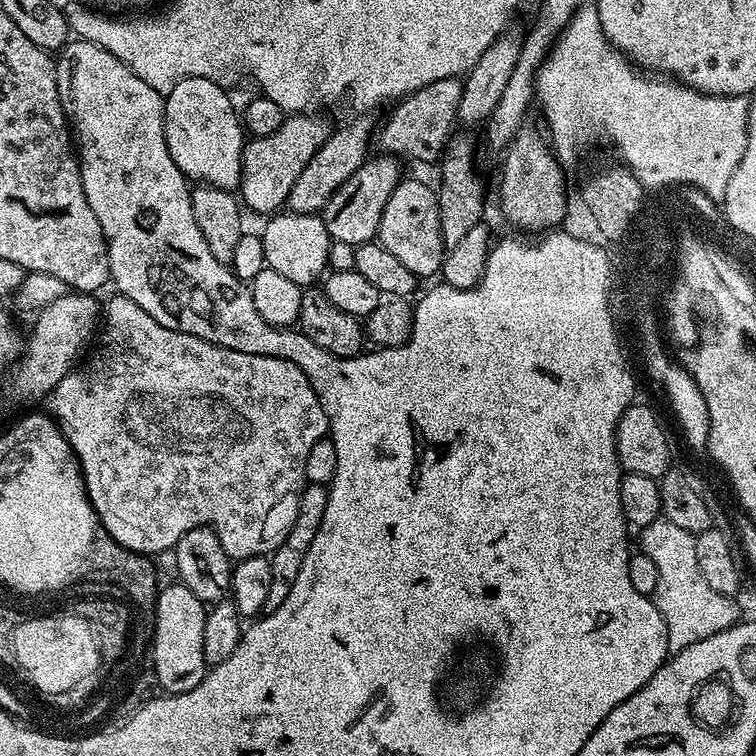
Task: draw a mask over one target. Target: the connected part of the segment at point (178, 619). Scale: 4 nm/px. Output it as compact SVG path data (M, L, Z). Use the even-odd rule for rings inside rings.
M173 582L169 588L161 587L156 593L156 627L152 634L150 657L156 671L155 683L160 683L165 693L175 694L194 690L202 682L204 673L210 665L204 661L202 646L204 645L204 618L206 606L182 583Z

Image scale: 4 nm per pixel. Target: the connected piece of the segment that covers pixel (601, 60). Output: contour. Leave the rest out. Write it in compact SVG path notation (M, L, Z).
M595 6L579 8L552 45L543 66L536 71L534 100L540 103L544 124L552 131L550 147L561 165L574 163L590 140L609 140L624 159L623 167L631 170L648 190L687 186L719 201L726 194L730 174L738 170L738 162L746 154L748 96L708 96L663 75L649 74L608 43Z

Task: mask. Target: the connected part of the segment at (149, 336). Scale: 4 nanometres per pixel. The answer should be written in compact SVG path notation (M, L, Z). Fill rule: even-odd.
M112 294L108 304L106 300L103 305L98 343L91 349L87 359L68 372L66 378L62 378L62 382L58 382L58 386L52 389L51 400L51 415L75 452L76 459L80 461L88 498L100 515L104 528L119 544L141 554L175 549L182 534L201 526L210 526L215 530L222 550L226 550L226 554L234 562L255 556L268 556L278 550L278 546L286 542L290 526L294 526L298 502L306 487L306 454L310 454L310 446L314 446L314 442L325 439L330 432L328 416L320 404L318 394L308 387L306 374L294 362L262 354L242 354L238 350L206 342L194 334L170 330L154 322L150 314L146 314L146 310L142 310L133 300L119 294Z

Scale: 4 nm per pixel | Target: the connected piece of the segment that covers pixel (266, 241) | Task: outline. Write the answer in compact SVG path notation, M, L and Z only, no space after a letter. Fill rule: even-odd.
M284 210L279 214L269 215L265 220L268 221L259 235L262 238L262 247L266 249L268 267L278 270L278 274L290 278L290 282L295 284L315 285L325 275L329 267L328 251L334 248L334 241L326 230L323 215Z

